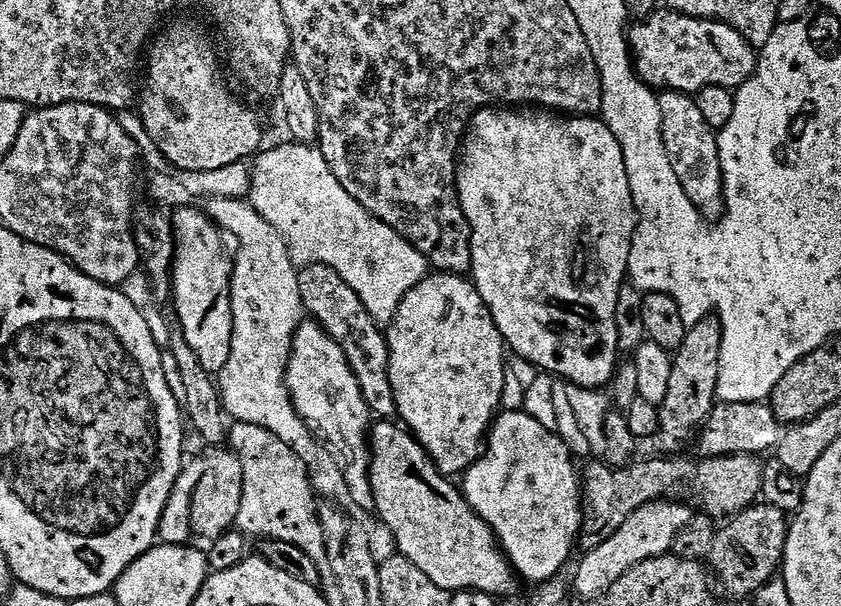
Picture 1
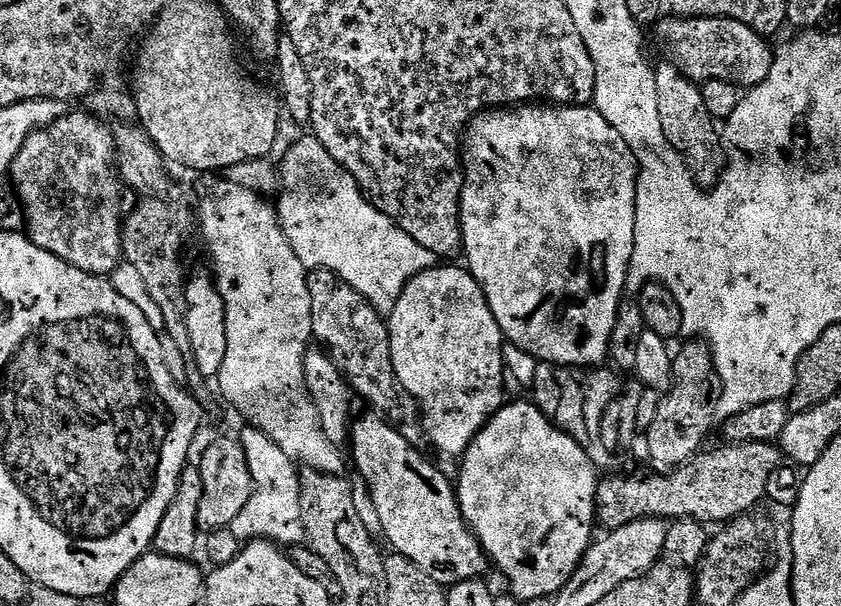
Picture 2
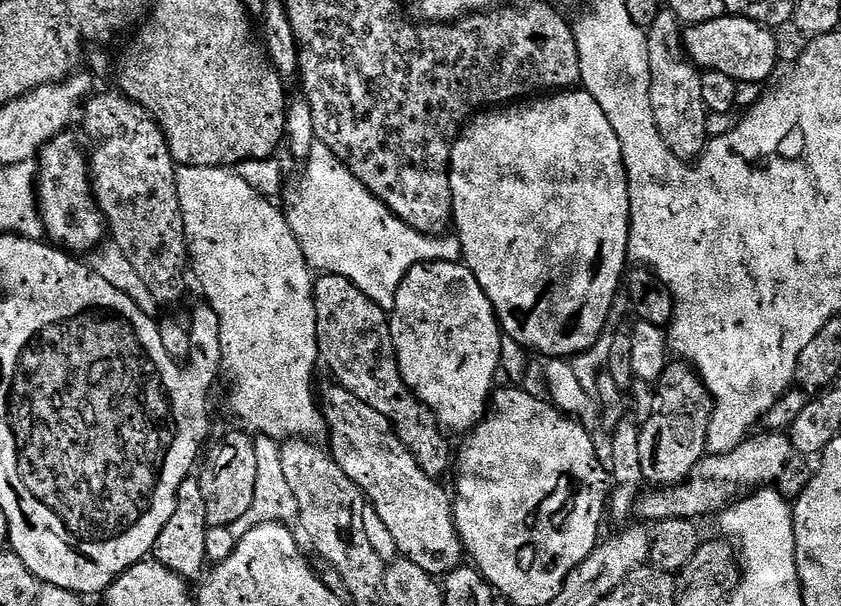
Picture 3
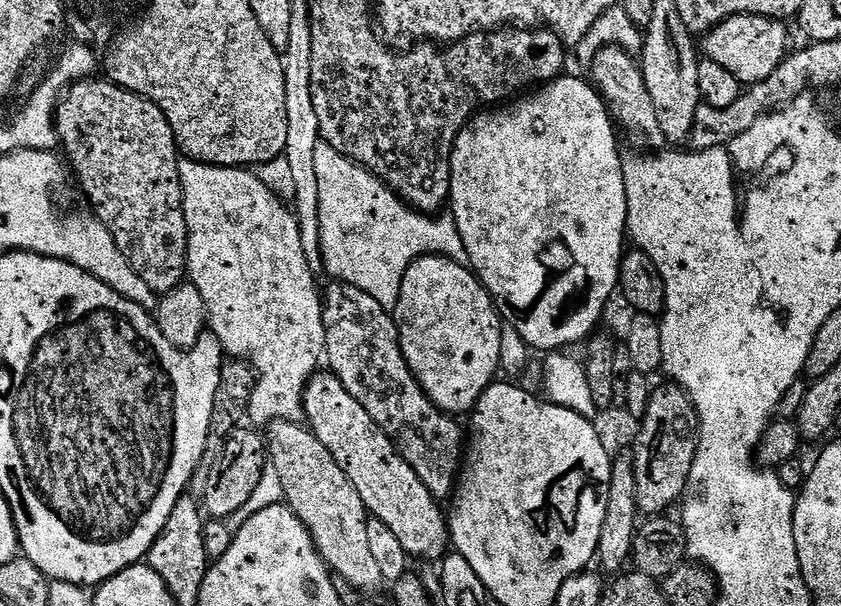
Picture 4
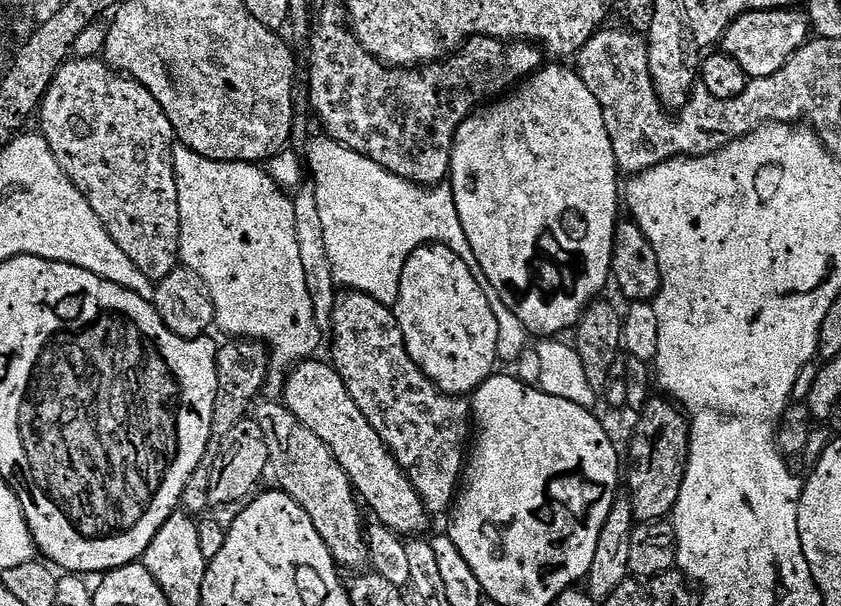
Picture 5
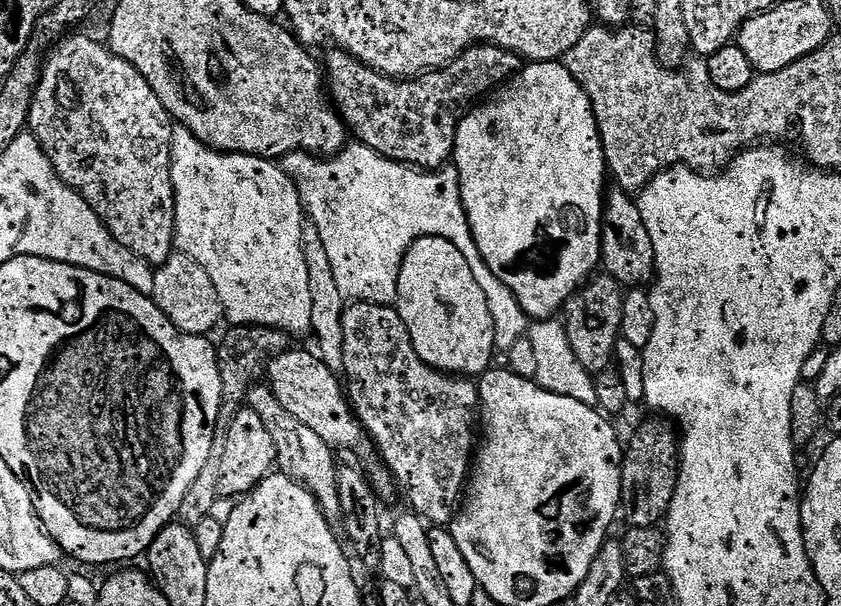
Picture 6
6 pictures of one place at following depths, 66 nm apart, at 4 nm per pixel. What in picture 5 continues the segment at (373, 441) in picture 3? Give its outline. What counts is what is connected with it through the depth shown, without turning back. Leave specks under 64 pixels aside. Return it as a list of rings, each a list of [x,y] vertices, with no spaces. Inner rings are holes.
[[[320,358],[301,360],[287,373],[282,402],[294,414],[294,418],[298,418],[298,422],[302,422],[302,426],[314,430],[314,434],[318,434],[318,438],[322,438],[322,442],[326,442],[326,446],[334,454],[338,466],[342,466],[342,470],[350,478],[357,497],[363,501],[366,508],[366,503],[368,503],[369,510],[376,515],[373,517],[379,523],[385,524],[388,529],[401,538],[412,538],[423,533],[420,531],[427,526],[428,519],[430,519],[428,509],[425,508],[422,498],[418,498],[410,478],[400,467],[400,463],[396,461],[394,454],[378,434],[378,430],[374,430],[374,426],[370,426],[366,414],[362,414],[362,410],[358,410],[358,402],[354,402],[354,398],[350,398],[342,378],[336,373],[331,363],[324,361],[323,364]]]

